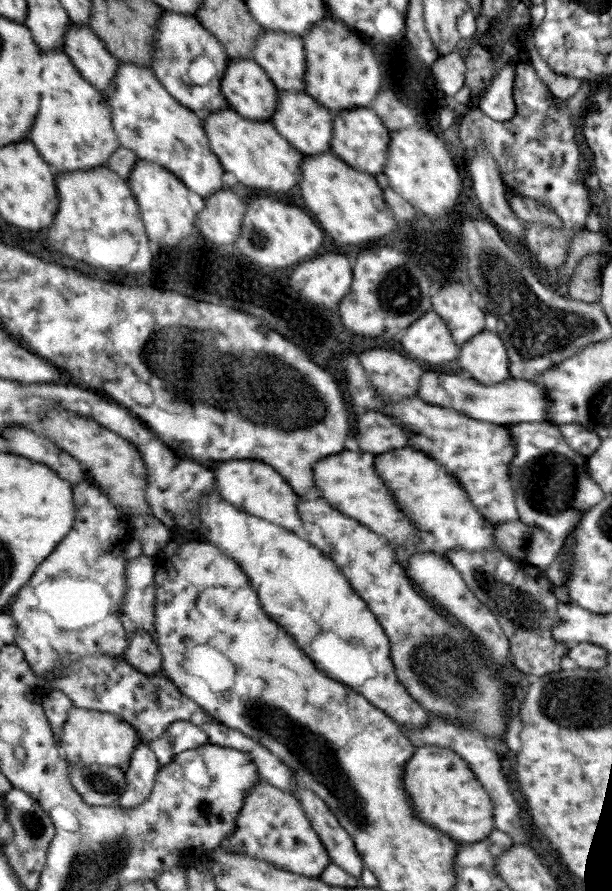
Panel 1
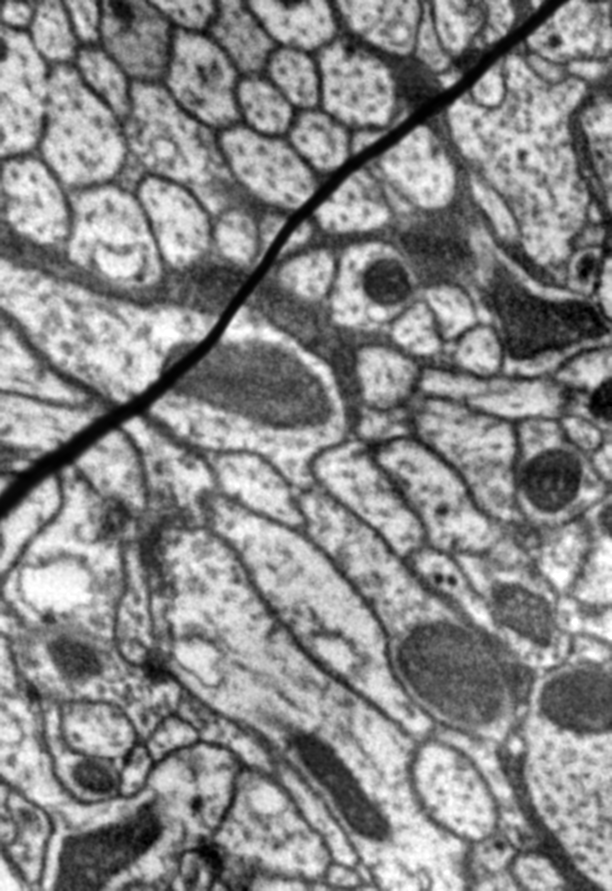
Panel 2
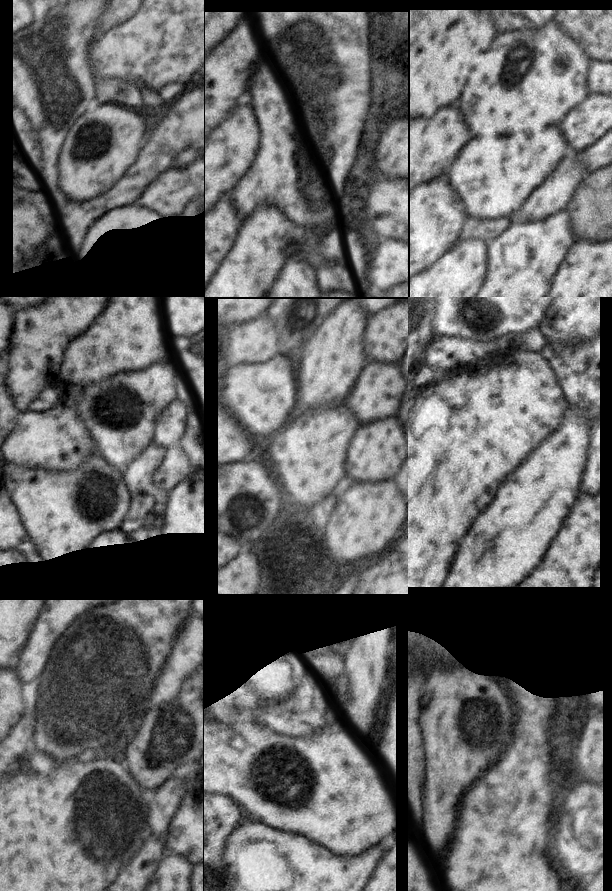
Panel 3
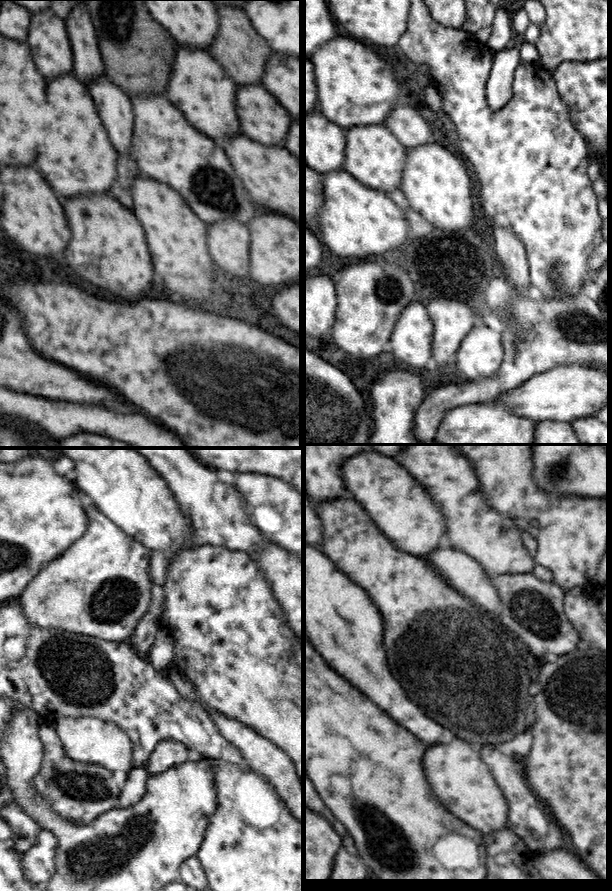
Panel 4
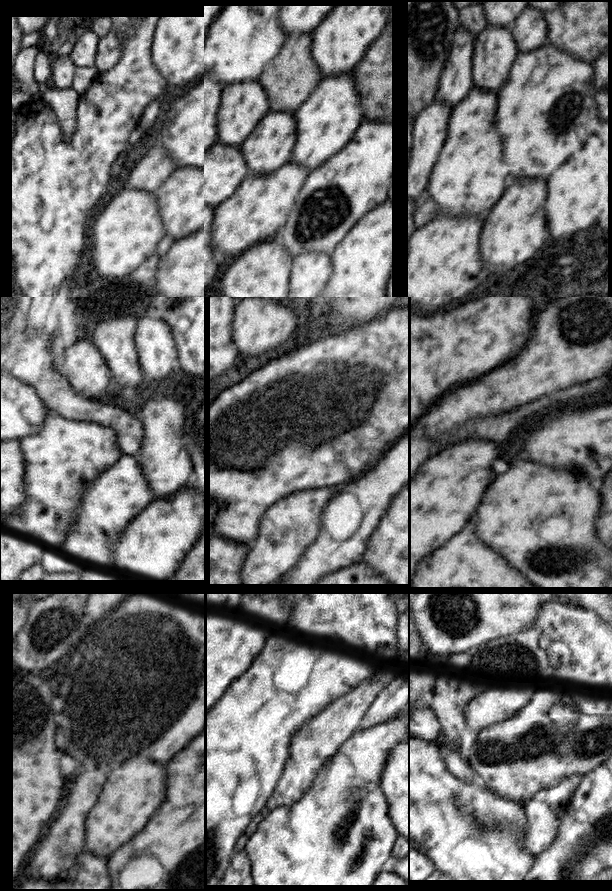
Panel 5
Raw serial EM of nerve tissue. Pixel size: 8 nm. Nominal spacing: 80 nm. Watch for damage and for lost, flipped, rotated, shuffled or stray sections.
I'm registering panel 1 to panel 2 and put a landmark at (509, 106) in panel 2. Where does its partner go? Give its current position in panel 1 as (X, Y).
(520, 118)

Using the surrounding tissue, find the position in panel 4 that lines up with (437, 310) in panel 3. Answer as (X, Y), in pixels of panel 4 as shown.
(96, 637)

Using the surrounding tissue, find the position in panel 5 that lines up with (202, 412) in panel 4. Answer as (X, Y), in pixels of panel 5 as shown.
(365, 424)

